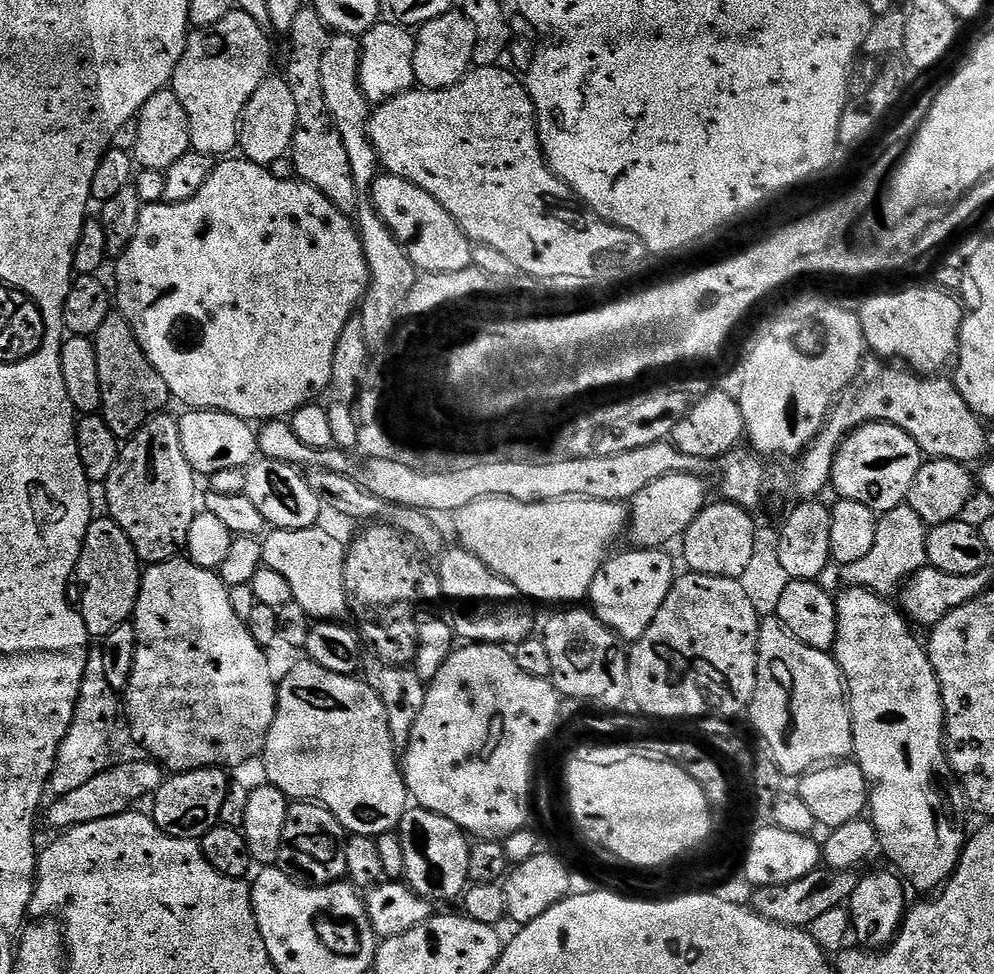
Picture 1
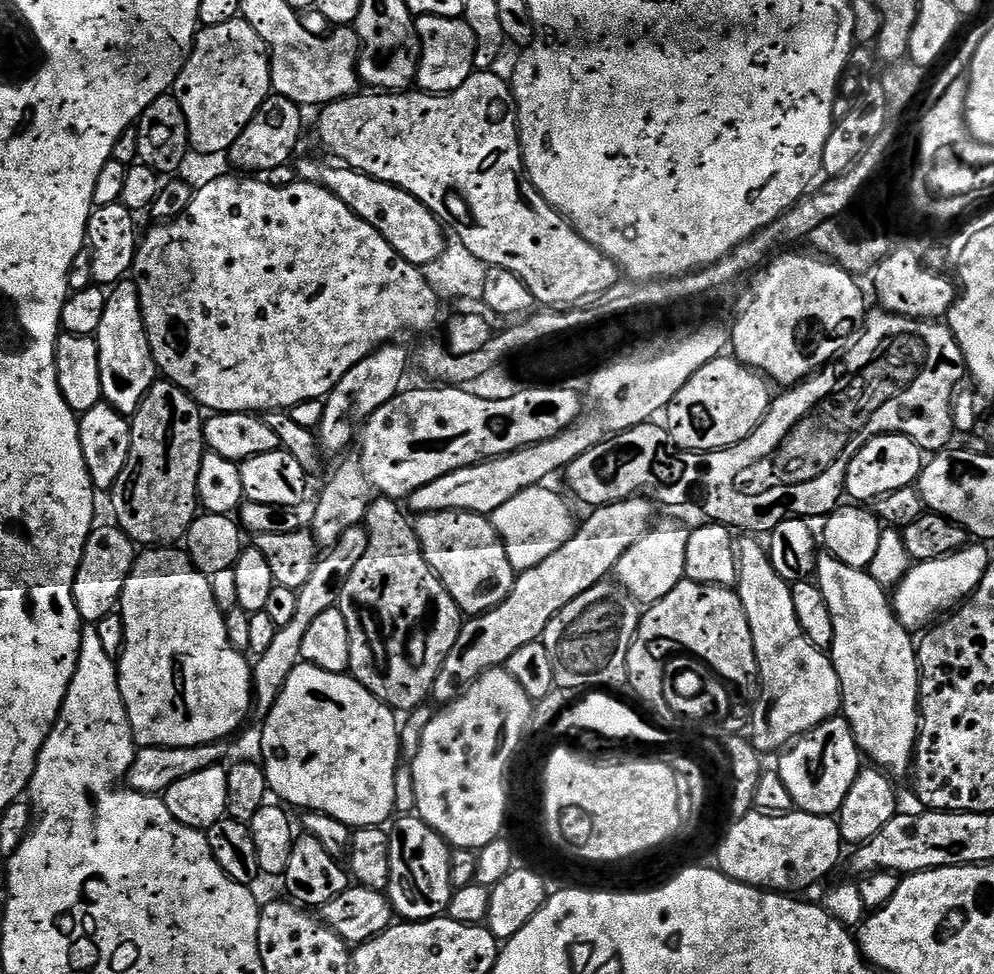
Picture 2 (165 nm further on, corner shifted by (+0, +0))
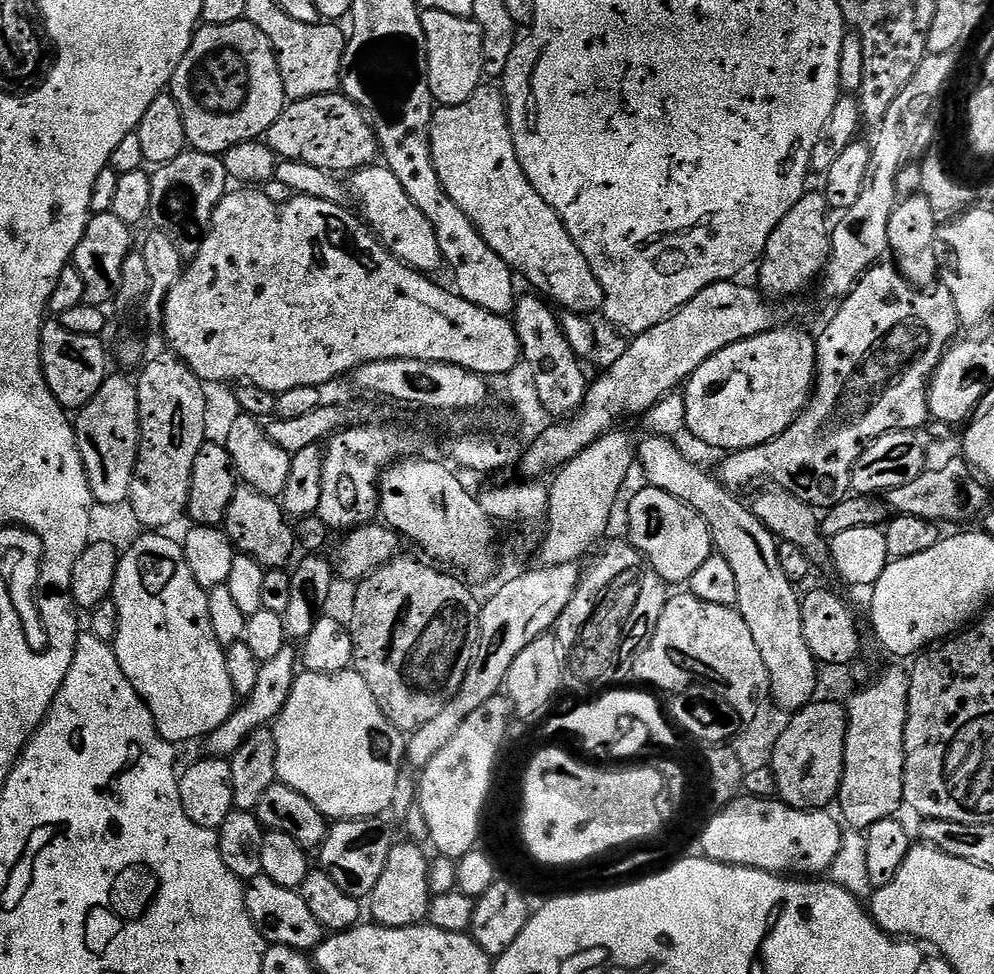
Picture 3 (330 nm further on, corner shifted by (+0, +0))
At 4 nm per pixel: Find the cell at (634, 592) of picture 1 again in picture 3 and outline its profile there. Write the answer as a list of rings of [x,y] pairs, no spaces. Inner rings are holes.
[[[644,486],[641,492],[634,493],[632,501],[628,504],[628,533],[626,536],[669,586],[687,585],[691,576],[702,567],[702,562],[706,562],[706,558],[714,554],[712,531],[710,526],[706,526],[706,518],[702,518],[702,514],[698,514],[698,510],[694,510],[686,502],[674,498],[674,494],[651,486]]]

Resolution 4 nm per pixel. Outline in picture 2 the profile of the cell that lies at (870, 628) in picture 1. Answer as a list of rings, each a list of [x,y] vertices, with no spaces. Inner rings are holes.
[[[820,554],[816,557],[816,575],[814,583],[822,590],[822,598],[826,598],[826,606],[830,606],[830,618],[834,622],[834,642],[830,649],[832,657],[832,665],[838,674],[838,682],[840,683],[840,699],[842,701],[842,715],[848,721],[848,725],[852,728],[852,736],[856,740],[861,753],[865,757],[868,756],[875,767],[888,773],[889,777],[909,775],[910,769],[914,764],[916,755],[916,739],[920,737],[920,657],[918,655],[918,644],[914,639],[913,633],[909,629],[902,626],[902,622],[896,616],[896,610],[892,607],[889,593],[886,589],[874,580],[868,570],[862,568],[851,568],[846,566],[846,562],[842,562],[838,558],[827,554]]]

